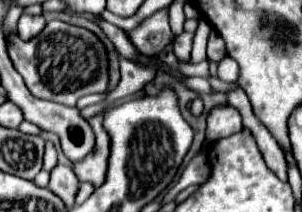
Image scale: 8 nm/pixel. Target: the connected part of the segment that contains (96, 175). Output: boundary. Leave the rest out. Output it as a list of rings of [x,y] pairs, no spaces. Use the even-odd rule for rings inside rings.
[[[102,116],[90,118],[88,124],[92,126],[94,136],[96,136],[94,150],[86,158],[82,158],[78,162],[72,162],[72,170],[74,170],[74,174],[78,178],[78,182],[90,182],[94,188],[98,188],[98,186],[102,186],[104,176],[106,176],[110,140],[108,140],[108,134],[102,128]]]

